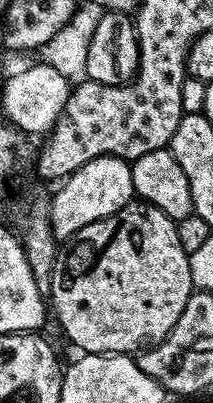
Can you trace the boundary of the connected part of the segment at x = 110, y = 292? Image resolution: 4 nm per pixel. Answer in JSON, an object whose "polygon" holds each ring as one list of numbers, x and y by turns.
{"polygon":[[132,201,128,206,125,206,122,210,118,210,115,214,107,218,102,218,100,221,94,221,90,225,83,227,83,229,78,230,74,238,69,240,59,250,51,275,51,293,48,296,53,314,55,311,65,335,70,339,72,344,79,348,78,351,83,354,130,355,140,350,148,349,158,343,162,343,166,339,168,333,175,327,176,321,180,319,181,313,187,307,187,303,193,295,195,285,192,281,191,269,188,266,189,260,190,256,180,245,177,222,170,219,166,213,160,209,156,209,150,203]]}

